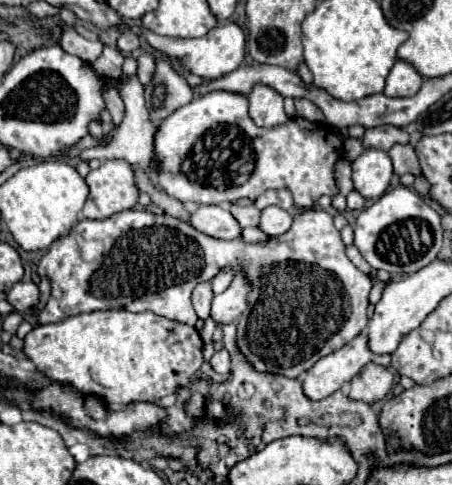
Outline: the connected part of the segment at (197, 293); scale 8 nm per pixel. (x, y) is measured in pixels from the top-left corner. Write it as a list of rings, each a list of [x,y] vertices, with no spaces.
[[[209,281],[209,283],[199,283],[199,285],[193,289],[193,307],[195,307],[195,311],[197,311],[197,315],[199,315],[201,319],[207,319],[207,317],[209,317],[211,301],[213,301],[211,281]]]

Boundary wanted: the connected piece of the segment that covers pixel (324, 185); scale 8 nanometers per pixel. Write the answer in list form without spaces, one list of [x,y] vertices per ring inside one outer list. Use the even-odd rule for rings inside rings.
[[[211,91],[195,97],[191,103],[179,107],[173,115],[161,121],[155,135],[155,153],[159,161],[159,187],[183,203],[195,201],[203,205],[223,205],[241,197],[257,199],[267,189],[289,189],[295,199],[295,207],[303,211],[313,209],[321,195],[333,197],[339,193],[335,185],[335,163],[343,159],[343,141],[331,127],[311,123],[305,117],[291,117],[269,129],[257,127],[253,119],[249,119],[249,101],[245,95]]]

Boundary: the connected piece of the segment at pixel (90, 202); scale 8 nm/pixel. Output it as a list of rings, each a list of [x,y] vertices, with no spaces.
[[[109,159],[85,177],[89,197],[81,211],[85,219],[107,219],[119,211],[133,209],[139,199],[133,169],[123,159]]]

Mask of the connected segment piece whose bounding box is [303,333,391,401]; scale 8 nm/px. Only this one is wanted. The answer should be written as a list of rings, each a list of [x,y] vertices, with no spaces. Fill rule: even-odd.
[[[367,333],[357,335],[339,351],[319,359],[303,379],[303,391],[309,399],[323,399],[333,391],[341,389],[343,383],[351,381],[367,363],[377,363],[389,367],[391,355],[375,355],[369,351]]]

